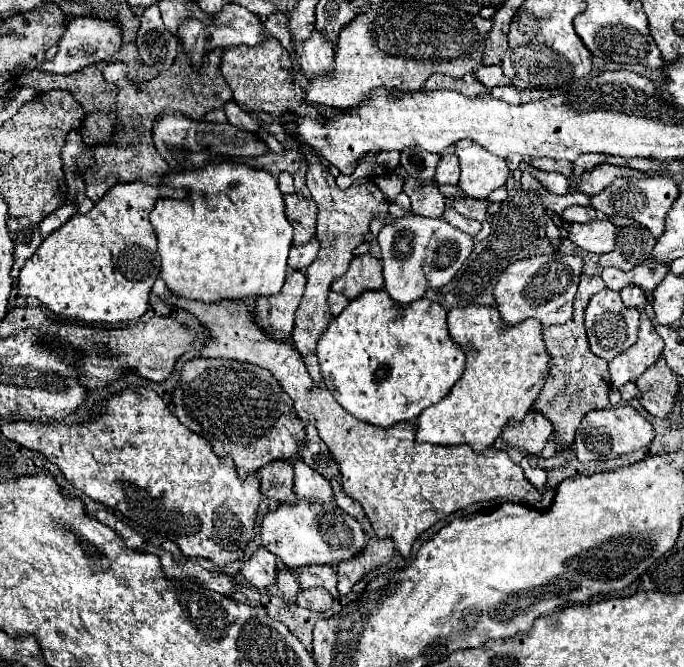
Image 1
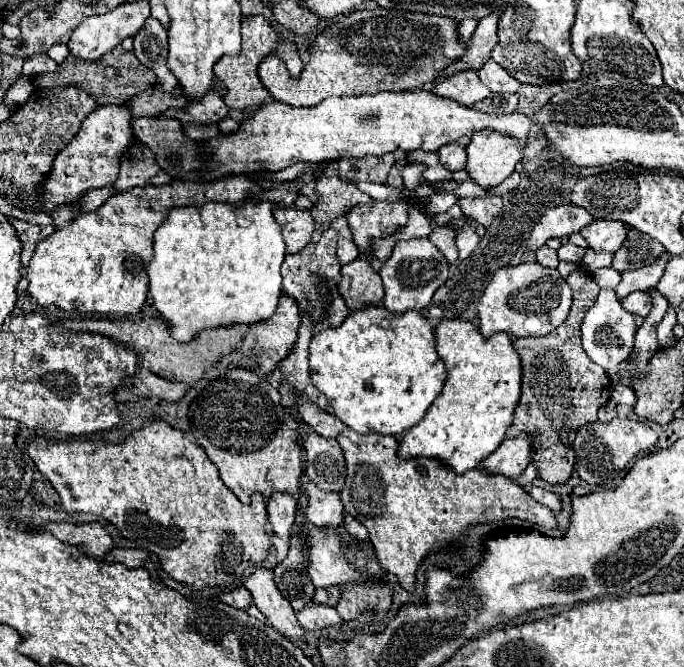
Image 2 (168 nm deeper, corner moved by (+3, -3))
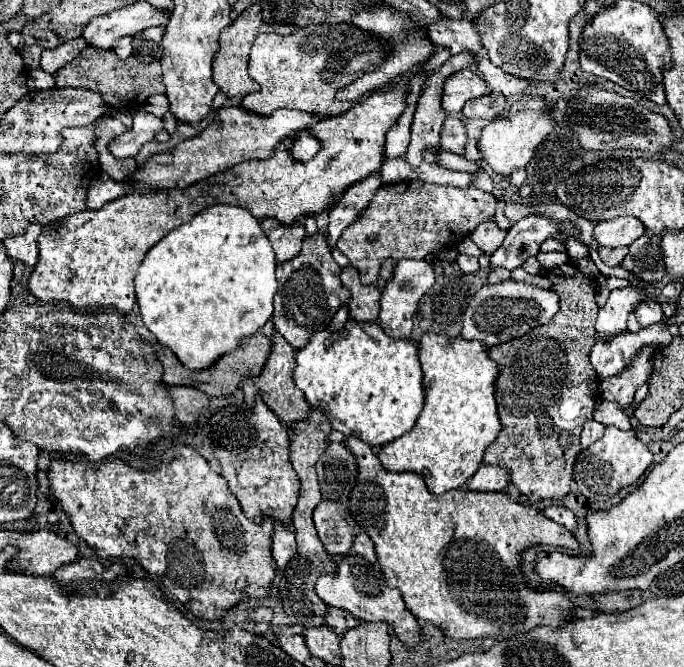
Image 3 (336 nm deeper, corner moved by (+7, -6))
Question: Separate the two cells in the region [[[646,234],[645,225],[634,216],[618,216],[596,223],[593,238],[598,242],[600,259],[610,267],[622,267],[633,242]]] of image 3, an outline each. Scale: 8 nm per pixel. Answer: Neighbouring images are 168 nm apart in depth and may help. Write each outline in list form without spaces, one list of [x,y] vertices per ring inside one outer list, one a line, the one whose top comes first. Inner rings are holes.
[[[618,216],[596,223],[593,238],[600,247],[628,247],[646,234],[645,225],[634,216]]]
[[[600,247],[597,249],[600,259],[610,267],[622,267],[622,262],[626,258],[629,249],[628,247],[607,248]]]

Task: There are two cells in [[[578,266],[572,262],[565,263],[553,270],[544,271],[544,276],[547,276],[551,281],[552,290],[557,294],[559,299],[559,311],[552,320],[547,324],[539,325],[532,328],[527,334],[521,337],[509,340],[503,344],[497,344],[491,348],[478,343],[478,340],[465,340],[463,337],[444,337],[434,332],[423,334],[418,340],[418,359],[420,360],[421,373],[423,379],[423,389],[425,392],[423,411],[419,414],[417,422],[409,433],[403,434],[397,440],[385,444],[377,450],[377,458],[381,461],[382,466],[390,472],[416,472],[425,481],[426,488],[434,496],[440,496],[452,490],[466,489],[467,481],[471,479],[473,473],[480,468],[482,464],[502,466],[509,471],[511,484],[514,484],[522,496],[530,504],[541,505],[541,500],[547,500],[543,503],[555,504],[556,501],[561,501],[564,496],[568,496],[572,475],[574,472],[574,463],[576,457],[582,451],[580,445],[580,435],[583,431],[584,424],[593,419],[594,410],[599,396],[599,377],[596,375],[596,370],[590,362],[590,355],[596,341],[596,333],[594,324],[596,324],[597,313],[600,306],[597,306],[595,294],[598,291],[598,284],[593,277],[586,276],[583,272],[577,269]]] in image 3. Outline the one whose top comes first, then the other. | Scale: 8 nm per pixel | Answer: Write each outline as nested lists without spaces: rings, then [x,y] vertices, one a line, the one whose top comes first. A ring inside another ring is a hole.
[[[572,262],[553,270],[544,271],[551,281],[552,290],[559,299],[559,311],[547,324],[532,328],[527,334],[488,348],[489,358],[498,366],[498,378],[494,381],[494,399],[497,404],[501,431],[485,449],[482,464],[502,466],[509,471],[514,484],[530,504],[555,504],[568,496],[574,463],[582,451],[580,435],[584,424],[593,419],[599,396],[599,377],[590,362],[590,355],[596,341],[597,306],[595,294],[598,284],[593,277],[586,276]]]
[[[429,332],[418,340],[417,349],[425,392],[423,411],[409,433],[377,450],[377,458],[390,472],[416,472],[425,481],[429,492],[440,496],[452,490],[466,489],[467,481],[480,468],[485,449],[501,431],[494,399],[494,381],[498,378],[498,366],[489,358],[488,348],[478,343],[478,340],[450,338]]]

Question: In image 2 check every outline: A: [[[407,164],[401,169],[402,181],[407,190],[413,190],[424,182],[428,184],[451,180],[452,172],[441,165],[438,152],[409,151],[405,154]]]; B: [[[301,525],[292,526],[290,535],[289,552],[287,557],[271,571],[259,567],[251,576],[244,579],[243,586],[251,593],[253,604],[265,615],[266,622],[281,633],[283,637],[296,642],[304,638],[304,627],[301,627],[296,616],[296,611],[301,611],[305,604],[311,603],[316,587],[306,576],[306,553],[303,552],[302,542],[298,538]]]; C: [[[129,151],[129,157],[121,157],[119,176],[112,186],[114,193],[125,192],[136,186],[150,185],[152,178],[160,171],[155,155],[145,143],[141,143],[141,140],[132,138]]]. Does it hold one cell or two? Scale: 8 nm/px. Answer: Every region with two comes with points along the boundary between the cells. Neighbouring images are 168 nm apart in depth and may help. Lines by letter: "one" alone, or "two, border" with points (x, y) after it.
A: two, border (407, 164), (419, 163), (422, 166), (421, 178), (424, 181)
B: two, border (272, 571), (276, 588), (295, 611)
C: one

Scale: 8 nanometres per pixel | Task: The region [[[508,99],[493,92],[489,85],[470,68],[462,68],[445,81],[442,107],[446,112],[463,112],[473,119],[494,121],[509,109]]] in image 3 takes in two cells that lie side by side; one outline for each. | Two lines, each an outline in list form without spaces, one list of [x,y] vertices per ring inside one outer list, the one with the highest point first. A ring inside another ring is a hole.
[[[462,68],[445,81],[442,107],[446,112],[461,112],[469,100],[491,93],[489,85],[470,68]]]
[[[491,91],[487,95],[478,96],[478,98],[466,102],[461,112],[467,119],[494,121],[506,114],[509,109],[508,101],[501,93]]]

